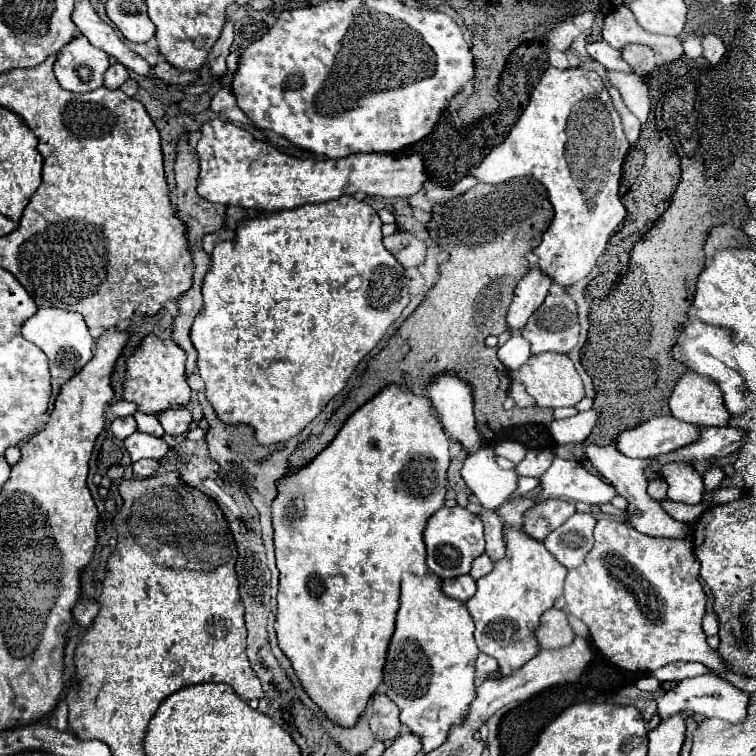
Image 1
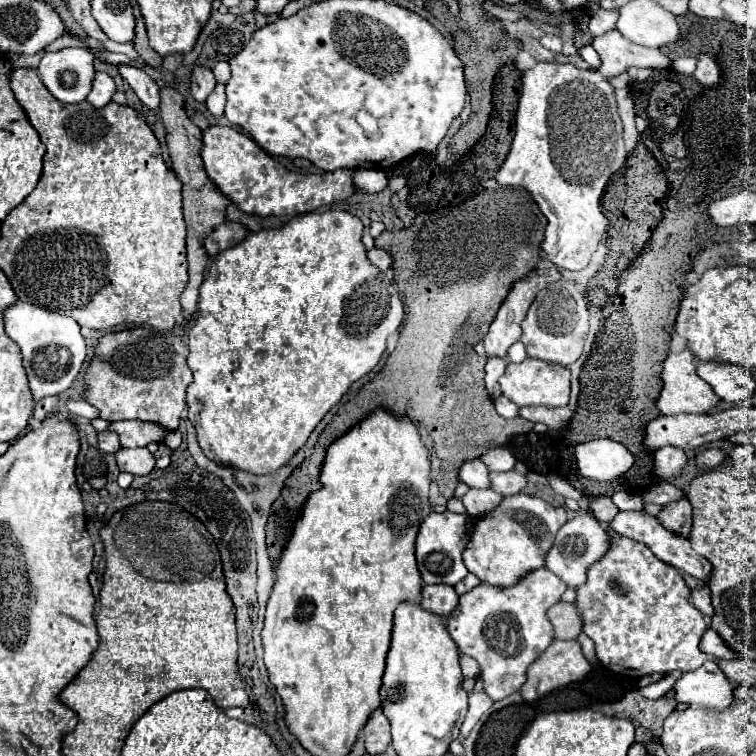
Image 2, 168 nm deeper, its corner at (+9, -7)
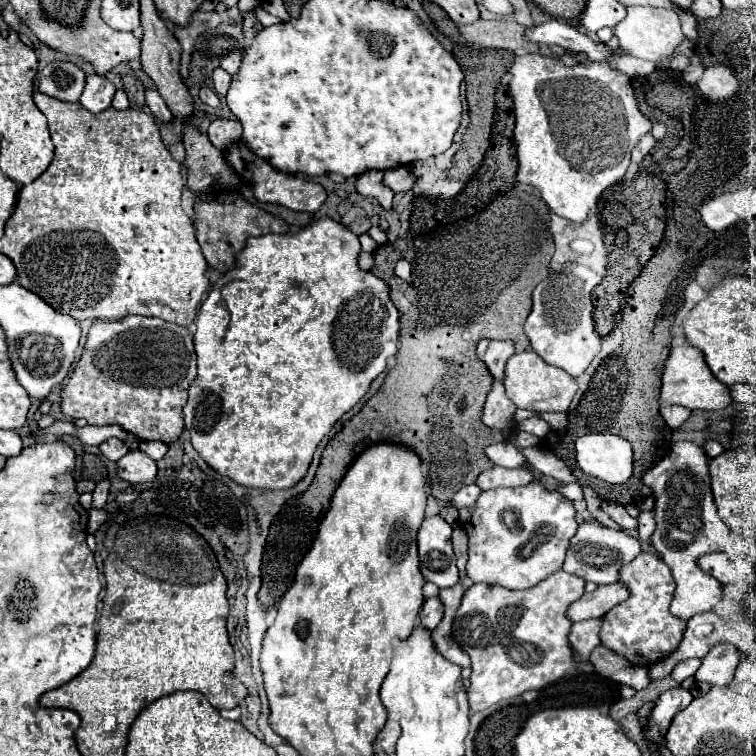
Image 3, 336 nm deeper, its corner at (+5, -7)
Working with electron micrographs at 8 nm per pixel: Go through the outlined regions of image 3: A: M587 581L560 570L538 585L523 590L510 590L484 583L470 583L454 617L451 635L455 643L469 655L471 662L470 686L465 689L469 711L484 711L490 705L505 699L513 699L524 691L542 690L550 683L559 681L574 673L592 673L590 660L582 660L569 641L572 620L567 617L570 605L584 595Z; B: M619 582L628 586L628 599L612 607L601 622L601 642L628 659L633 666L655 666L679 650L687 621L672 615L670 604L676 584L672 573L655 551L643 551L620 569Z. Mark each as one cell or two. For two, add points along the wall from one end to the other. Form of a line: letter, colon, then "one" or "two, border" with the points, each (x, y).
A: one
B: one

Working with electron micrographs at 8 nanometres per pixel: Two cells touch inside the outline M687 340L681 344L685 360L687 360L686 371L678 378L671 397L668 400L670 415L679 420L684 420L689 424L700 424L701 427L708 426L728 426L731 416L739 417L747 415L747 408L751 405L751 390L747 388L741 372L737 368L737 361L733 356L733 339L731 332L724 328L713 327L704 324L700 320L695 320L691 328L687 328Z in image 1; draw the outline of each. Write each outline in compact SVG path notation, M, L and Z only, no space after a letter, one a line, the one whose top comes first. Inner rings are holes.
M695 320L691 324L691 328L687 328L687 340L681 344L685 360L690 368L697 372L708 376L718 384L721 392L723 392L724 404L730 414L735 417L747 415L747 408L751 405L751 390L747 388L741 372L737 368L737 361L733 356L733 339L731 332L724 328L713 327L709 324L704 324L700 320Z
M686 366L668 400L670 415L701 427L728 426L732 416L714 380Z

